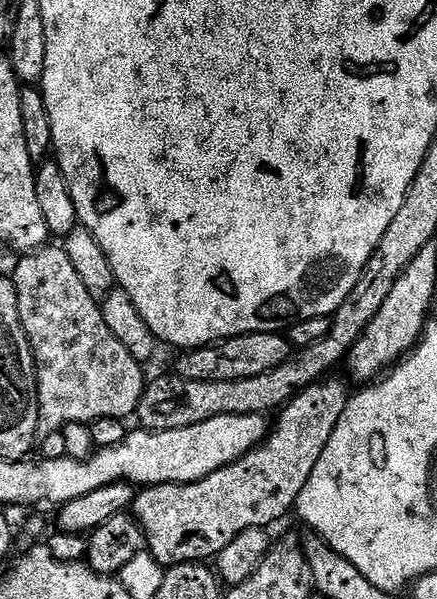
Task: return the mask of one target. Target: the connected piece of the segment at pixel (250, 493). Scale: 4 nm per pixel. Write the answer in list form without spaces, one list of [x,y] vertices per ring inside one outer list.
[[[324,378],[300,391],[278,412],[279,424],[276,427],[274,424],[267,438],[245,457],[217,469],[217,473],[209,473],[209,477],[204,479],[192,483],[147,485],[136,494],[133,514],[147,538],[147,551],[160,567],[166,569],[182,563],[214,560],[221,549],[237,537],[237,533],[245,533],[245,529],[254,527],[270,528],[271,523],[285,518],[290,511],[292,514],[301,489],[305,489],[305,481],[309,481],[317,461],[321,461],[321,453],[325,453],[325,445],[329,445],[329,437],[333,437],[333,429],[337,429],[337,421],[341,421],[341,413],[345,413],[349,390],[335,378]]]

